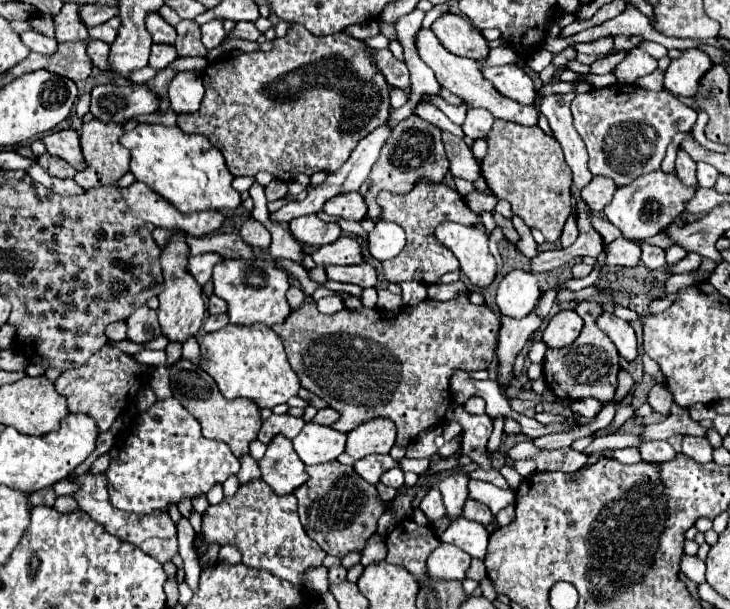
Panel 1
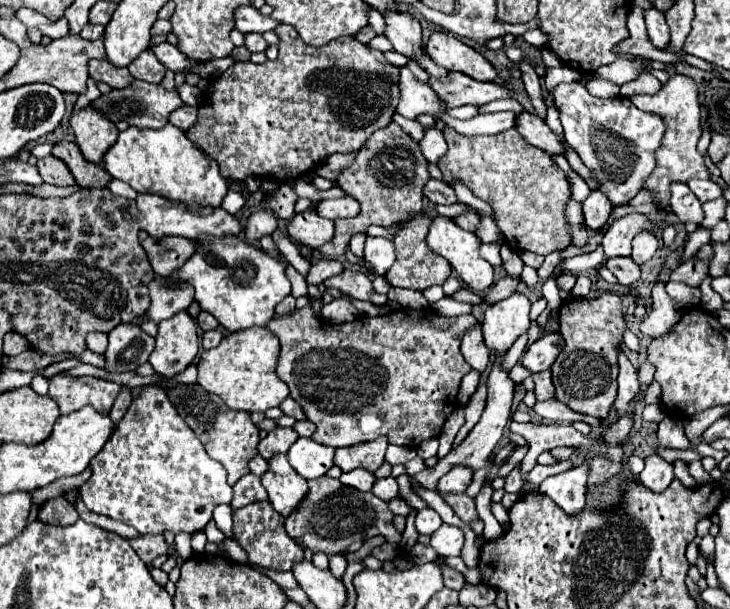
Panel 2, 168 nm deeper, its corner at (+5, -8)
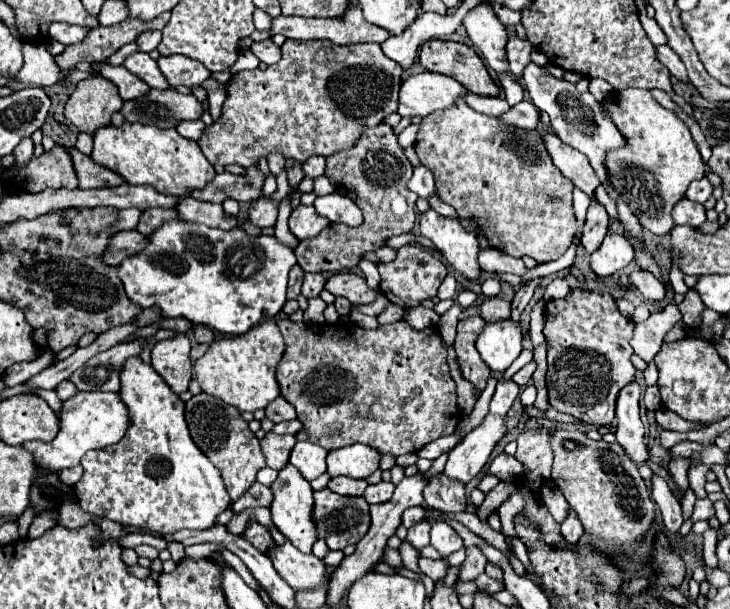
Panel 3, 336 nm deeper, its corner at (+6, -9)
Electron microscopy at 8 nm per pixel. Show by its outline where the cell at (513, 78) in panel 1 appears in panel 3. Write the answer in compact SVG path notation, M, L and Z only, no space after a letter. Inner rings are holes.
M424 71L420 75L408 77L400 87L400 103L398 113L406 115L420 115L426 117L438 109L450 109L456 105L458 99L464 99L468 89L462 87L452 77Z

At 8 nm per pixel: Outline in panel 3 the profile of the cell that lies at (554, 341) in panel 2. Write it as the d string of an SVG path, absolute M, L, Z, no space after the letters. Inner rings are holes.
M532 359L532 361L530 361L528 365L524 365L512 379L514 379L520 387L526 387L526 383L532 379L532 373L534 373L534 371L536 371L536 361Z

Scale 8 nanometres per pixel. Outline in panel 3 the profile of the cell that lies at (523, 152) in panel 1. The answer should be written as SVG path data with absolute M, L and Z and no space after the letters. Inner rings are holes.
M462 101L450 111L434 111L434 115L424 117L414 149L422 165L434 173L438 197L452 205L460 219L478 217L478 223L494 249L500 249L512 257L528 255L538 263L548 263L564 255L564 251L570 247L576 231L572 211L574 185L554 167L536 129L526 131L510 127L496 117L476 113L466 105L466 101Z

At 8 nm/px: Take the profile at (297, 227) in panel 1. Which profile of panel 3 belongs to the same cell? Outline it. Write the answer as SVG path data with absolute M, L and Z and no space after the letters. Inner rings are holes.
M298 205L292 215L290 215L290 231L302 241L302 239L312 239L316 237L322 229L326 229L330 225L330 221L326 217L320 217L314 207L306 207L306 205Z

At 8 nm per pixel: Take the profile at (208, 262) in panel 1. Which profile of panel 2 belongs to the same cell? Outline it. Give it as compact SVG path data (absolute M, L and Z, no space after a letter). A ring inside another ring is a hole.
M155 278L149 286L149 296L151 296L151 306L147 308L145 314L141 314L139 318L135 318L131 324L141 326L145 320L151 322L161 322L167 320L171 316L175 316L181 310L187 310L189 304L193 302L193 290L187 284L177 286L175 290L171 290L163 278Z

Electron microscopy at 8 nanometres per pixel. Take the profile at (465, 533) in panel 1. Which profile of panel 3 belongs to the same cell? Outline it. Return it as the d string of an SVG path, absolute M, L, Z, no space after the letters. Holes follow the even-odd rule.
M436 521L432 523L432 531L430 531L430 545L446 559L448 555L452 555L454 551L462 549L462 537L444 521Z

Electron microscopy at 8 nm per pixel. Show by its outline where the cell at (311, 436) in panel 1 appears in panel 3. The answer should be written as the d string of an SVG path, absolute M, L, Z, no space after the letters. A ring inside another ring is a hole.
M298 441L290 453L290 463L302 473L302 477L312 481L326 471L326 455L326 449L308 441Z

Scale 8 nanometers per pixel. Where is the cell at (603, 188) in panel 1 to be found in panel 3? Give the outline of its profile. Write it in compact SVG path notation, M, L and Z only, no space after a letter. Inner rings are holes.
M592 201L590 207L588 207L584 233L582 233L582 239L580 239L588 253L596 251L596 247L602 243L602 239L608 231L608 221L610 221L610 217L608 217L606 209L598 201Z

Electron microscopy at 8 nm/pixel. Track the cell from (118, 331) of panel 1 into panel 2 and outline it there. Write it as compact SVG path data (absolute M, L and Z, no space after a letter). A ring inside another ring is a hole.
M91 332L91 334L87 334L85 344L87 344L87 348L89 348L91 352L103 354L105 348L107 348L107 334L103 334L103 332Z

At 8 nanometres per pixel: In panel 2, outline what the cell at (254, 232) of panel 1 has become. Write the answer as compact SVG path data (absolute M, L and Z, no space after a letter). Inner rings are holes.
M259 210L249 216L247 226L245 226L245 238L249 242L259 242L261 236L273 234L275 228L277 228L275 214L271 210Z

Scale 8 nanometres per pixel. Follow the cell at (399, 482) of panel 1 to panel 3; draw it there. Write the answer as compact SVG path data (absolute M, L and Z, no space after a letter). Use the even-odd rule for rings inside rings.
M380 481L376 485L368 485L366 491L364 491L364 499L368 503L386 503L394 493L394 485L392 483L386 483L386 481Z

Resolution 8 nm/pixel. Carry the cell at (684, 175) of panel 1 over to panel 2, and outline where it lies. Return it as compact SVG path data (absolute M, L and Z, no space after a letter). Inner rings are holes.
M673 182L671 186L671 208L677 214L679 222L687 224L687 222L703 222L705 214L701 208L701 202L695 198L695 194L689 190L687 184L681 182Z

